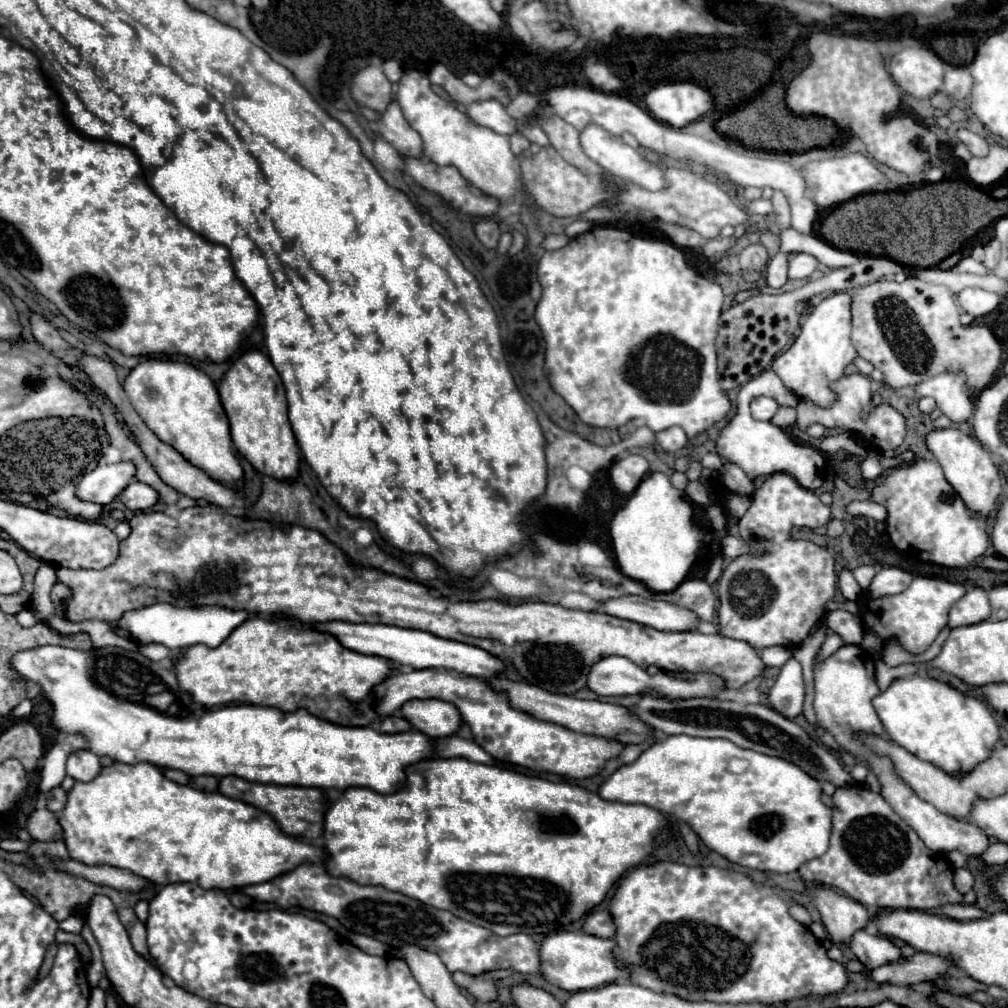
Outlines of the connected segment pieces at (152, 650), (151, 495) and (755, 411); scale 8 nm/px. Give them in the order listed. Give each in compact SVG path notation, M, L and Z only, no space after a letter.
M147 644L140 647L140 652L149 660L160 661L171 656L172 652L162 644Z
M132 480L118 496L122 500L122 504L128 510L150 510L156 502L158 502L158 492L154 488L150 488L148 484L142 484L138 480Z
M760 396L760 398L752 400L750 408L752 408L752 416L756 420L770 420L776 414L776 410L778 410L778 402L774 398Z

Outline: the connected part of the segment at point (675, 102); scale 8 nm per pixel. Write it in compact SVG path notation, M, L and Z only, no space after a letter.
M662 82L646 94L652 116L674 128L688 126L714 108L710 92L690 82Z

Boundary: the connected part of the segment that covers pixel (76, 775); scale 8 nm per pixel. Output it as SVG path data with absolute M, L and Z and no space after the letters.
M78 750L68 756L66 774L72 776L74 780L90 782L100 774L100 770L102 770L100 758L96 754L92 754L90 750Z

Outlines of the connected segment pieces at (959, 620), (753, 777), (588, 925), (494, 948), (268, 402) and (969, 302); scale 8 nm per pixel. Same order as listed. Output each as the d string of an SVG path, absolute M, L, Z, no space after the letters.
M972 588L966 592L950 610L950 620L948 628L958 628L958 626L970 626L978 624L990 618L990 604L988 604L988 594L982 588Z
M666 736L644 750L636 762L622 766L606 778L600 784L598 794L604 800L646 804L660 810L664 816L686 820L710 850L726 856L730 862L762 872L796 872L804 862L818 858L828 850L832 810L820 798L820 782L806 776L796 764L738 748L736 744L730 744L730 740Z
M608 910L602 912L592 912L582 928L586 934L600 936L600 938L614 938L614 918L610 916Z
M300 864L296 870L282 874L274 880L246 886L244 892L262 902L274 902L282 908L288 906L304 906L314 912L322 912L334 916L344 928L374 936L376 940L400 948L404 944L416 944L424 950L436 952L444 966L450 972L466 972L466 974L482 974L498 968L512 968L520 974L536 974L540 972L538 960L538 942L528 934L514 936L494 936L488 928L478 924L470 924L468 920L458 920L452 912L438 910L434 906L426 906L414 898L408 898L398 892L390 892L382 886L362 886L344 876L332 876L326 872L324 864Z
M258 350L242 354L218 382L218 392L230 420L236 450L260 474L274 476L274 480L294 480L294 476L298 476L300 448L288 422L288 406L282 380L270 358Z
M964 288L958 292L960 306L972 316L984 316L1000 304L1000 296L982 288Z

